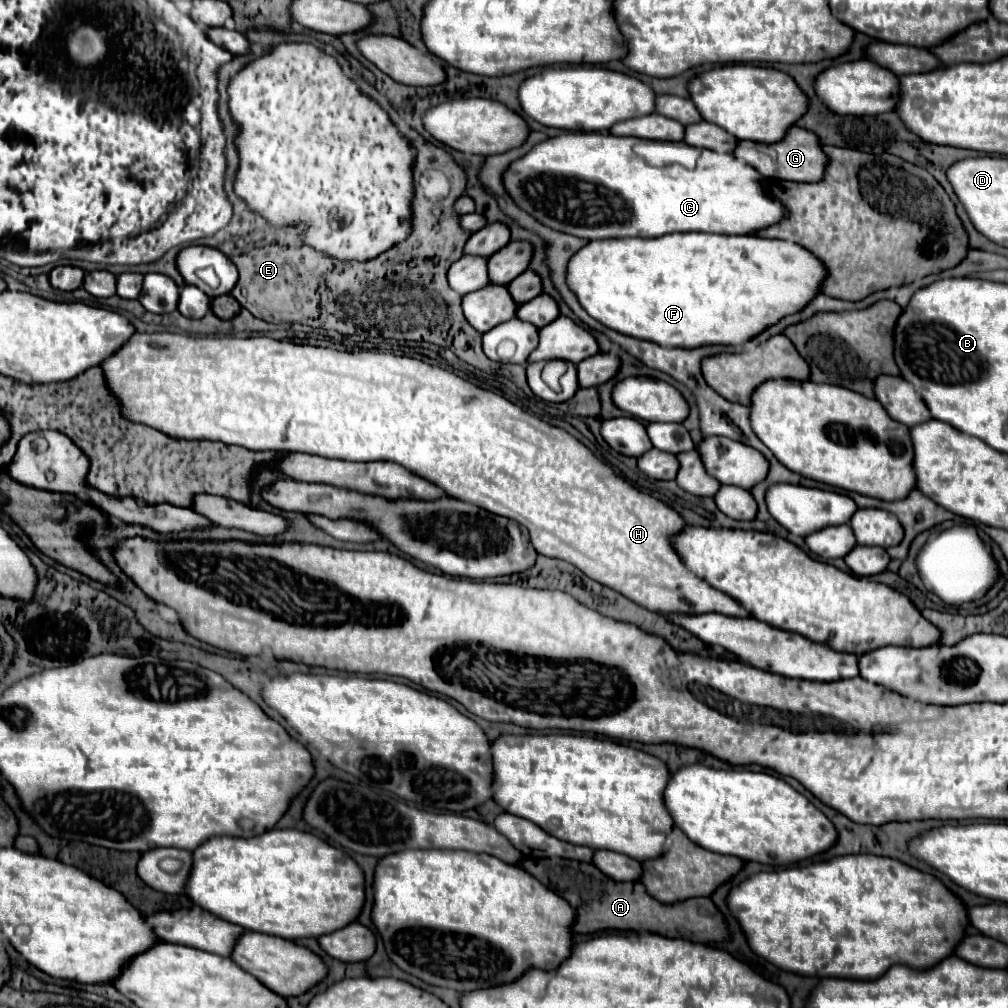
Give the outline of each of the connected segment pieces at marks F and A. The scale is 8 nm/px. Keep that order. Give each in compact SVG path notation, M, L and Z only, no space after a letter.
M682 232L682 234L666 234L660 238L604 238L592 240L582 246L566 266L566 284L576 294L580 306L600 324L632 336L640 340L652 340L660 346L674 346L674 348L696 348L706 344L740 344L750 340L752 336L760 334L764 328L776 324L782 316L794 314L804 308L818 292L820 280L824 280L824 268L820 268L820 260L810 256L810 252L798 244L788 240L770 240L760 236L726 236L726 234L704 234L704 232Z
M524 858L518 864L522 870L540 880L548 890L562 896L576 910L572 924L574 932L588 934L596 930L636 930L654 932L672 938L684 938L692 942L720 942L728 938L724 916L716 910L710 898L690 898L676 904L664 904L646 894L640 882L616 882L604 876L588 862L566 858Z

